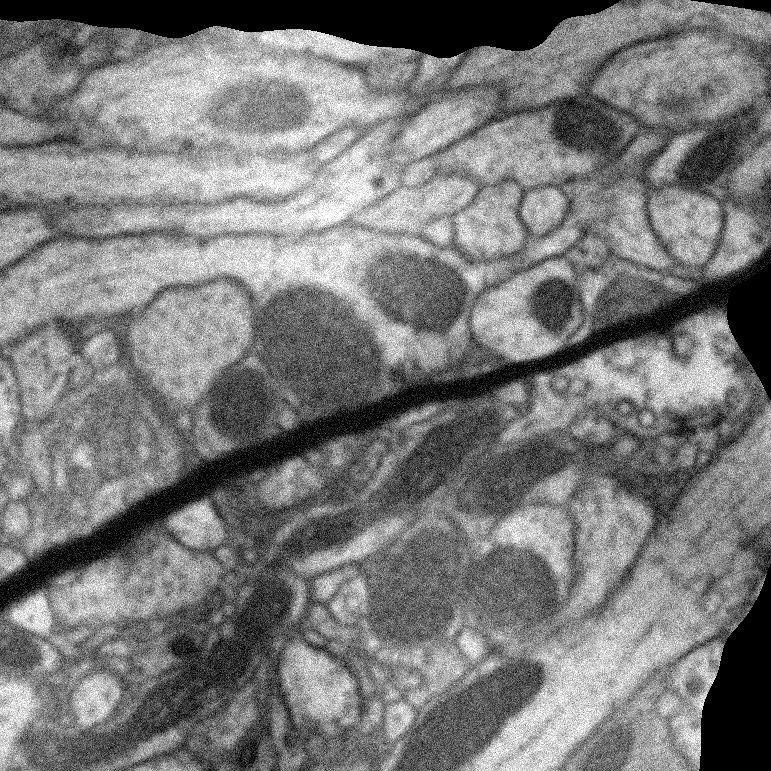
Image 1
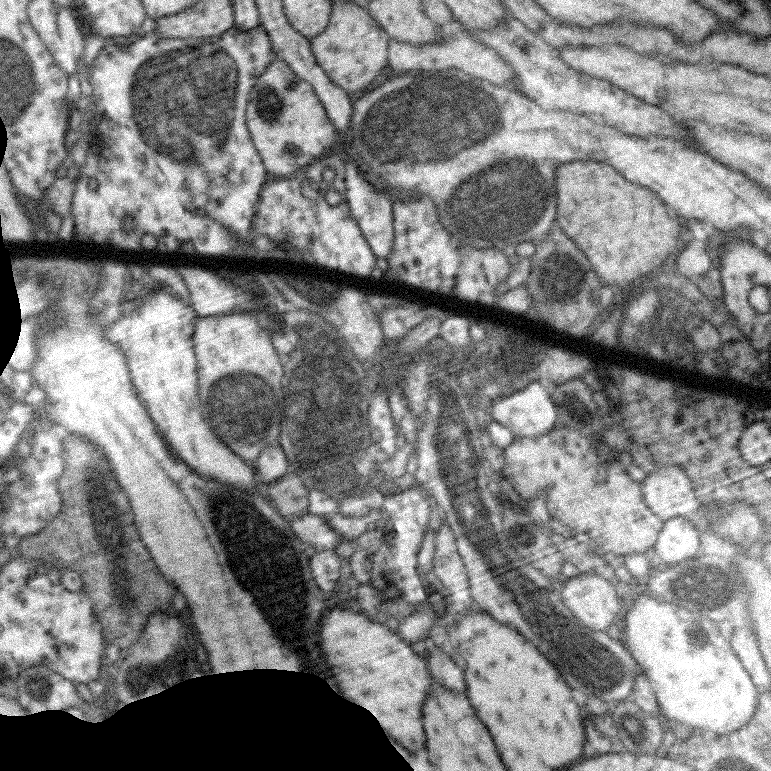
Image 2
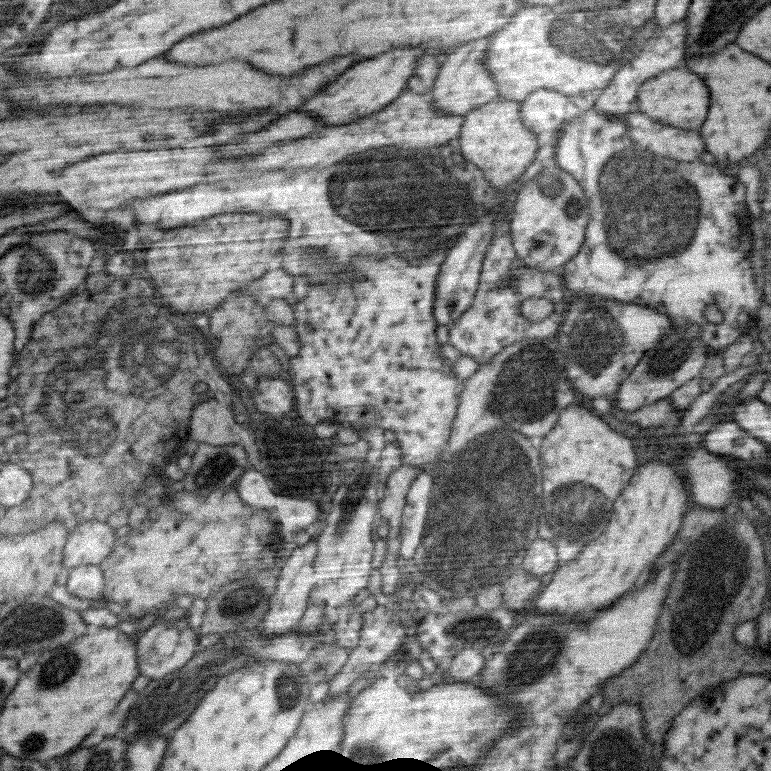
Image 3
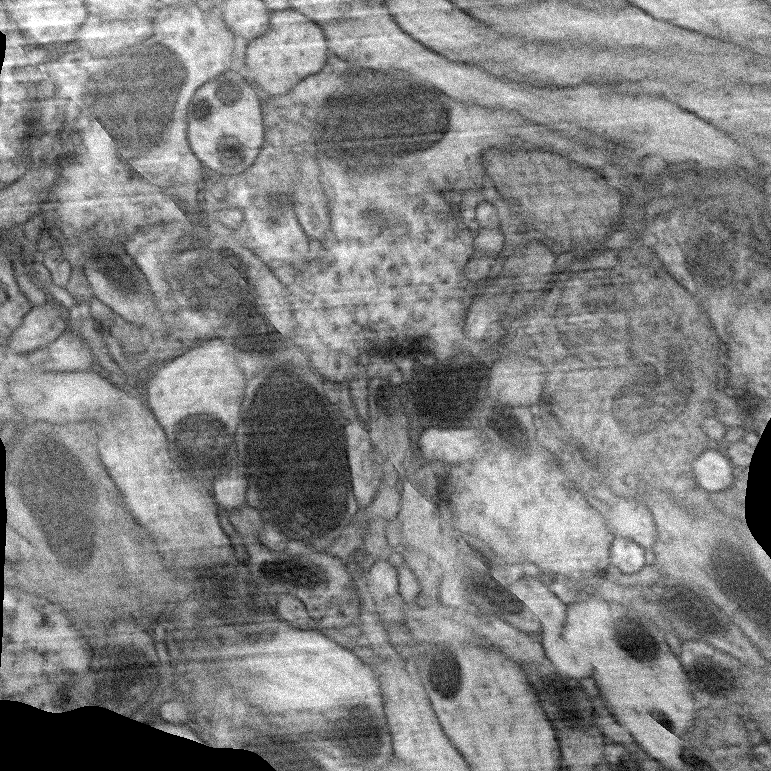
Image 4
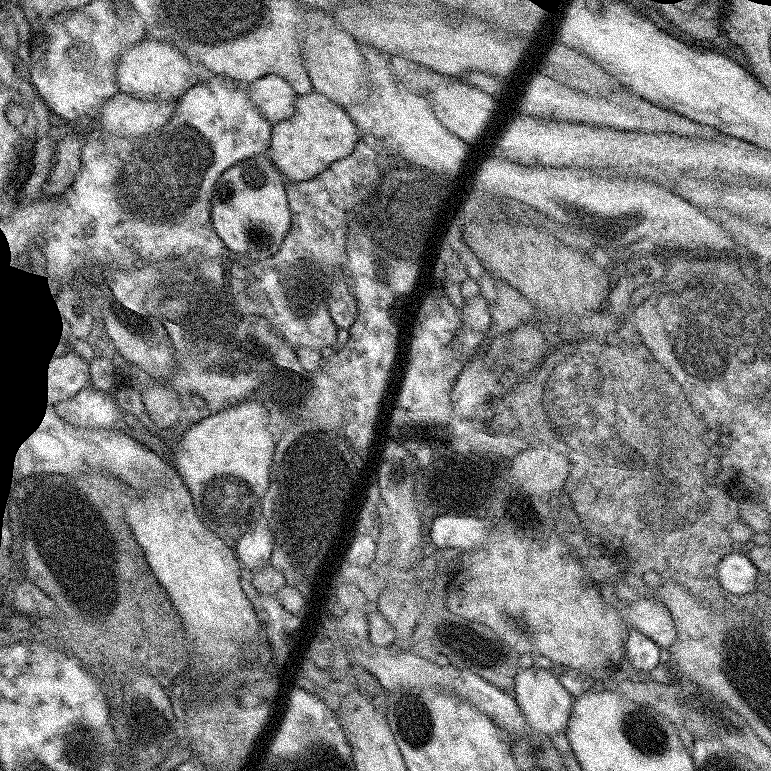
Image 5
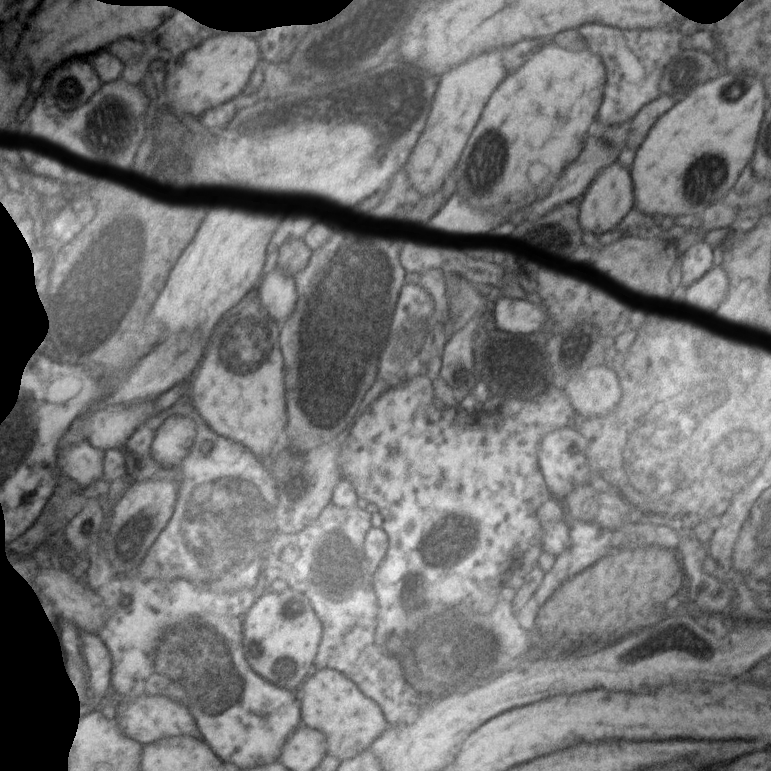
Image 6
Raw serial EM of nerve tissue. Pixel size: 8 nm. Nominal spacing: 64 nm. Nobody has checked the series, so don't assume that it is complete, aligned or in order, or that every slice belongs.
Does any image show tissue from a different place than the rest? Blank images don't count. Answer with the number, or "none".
none

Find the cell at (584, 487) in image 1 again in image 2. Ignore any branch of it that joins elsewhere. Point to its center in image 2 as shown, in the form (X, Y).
(159, 338)

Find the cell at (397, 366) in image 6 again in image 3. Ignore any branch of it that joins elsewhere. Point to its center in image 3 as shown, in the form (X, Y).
(412, 517)

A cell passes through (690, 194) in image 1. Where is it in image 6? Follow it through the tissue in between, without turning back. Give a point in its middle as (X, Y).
(181, 766)

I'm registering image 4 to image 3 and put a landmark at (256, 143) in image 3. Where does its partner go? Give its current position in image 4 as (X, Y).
(526, 81)

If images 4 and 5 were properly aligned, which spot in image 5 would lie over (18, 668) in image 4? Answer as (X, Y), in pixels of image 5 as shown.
(30, 721)

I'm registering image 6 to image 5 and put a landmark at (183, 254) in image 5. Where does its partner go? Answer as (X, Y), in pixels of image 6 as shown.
(218, 586)

